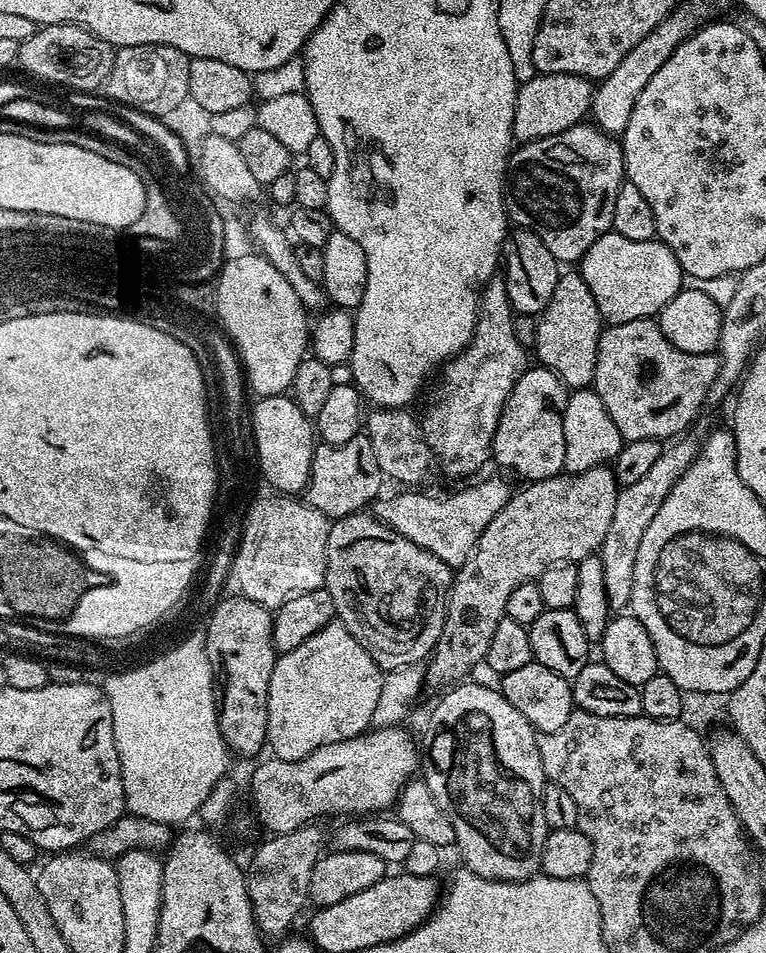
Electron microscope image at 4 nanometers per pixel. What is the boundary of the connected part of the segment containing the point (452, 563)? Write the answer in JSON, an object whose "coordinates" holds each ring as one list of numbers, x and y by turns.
{"coordinates":[[480,480,449,496,427,496,420,491,424,490,400,490,397,496,392,496,389,500,377,499,374,515,377,520,402,534,402,538,410,538,410,542,434,554,453,570,468,561,480,535,486,530,486,526,490,526,490,522,494,522,510,495,510,489,504,480]]}

